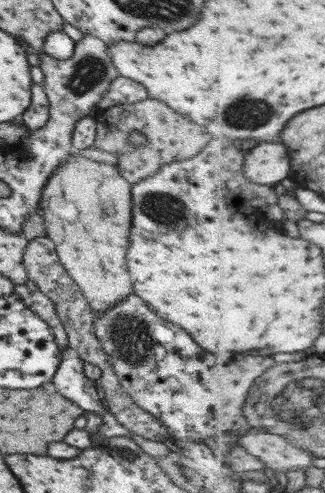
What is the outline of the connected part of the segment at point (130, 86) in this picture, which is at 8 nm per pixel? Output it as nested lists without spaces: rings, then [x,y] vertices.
[[[123,76],[115,77],[110,86],[105,90],[98,110],[109,109],[116,105],[135,104],[148,98],[148,92],[142,84]]]

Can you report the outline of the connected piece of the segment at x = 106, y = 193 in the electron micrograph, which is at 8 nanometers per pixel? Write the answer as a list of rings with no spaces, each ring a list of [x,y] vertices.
[[[70,152],[64,164],[49,176],[41,194],[39,209],[45,220],[47,237],[55,244],[60,262],[86,295],[90,311],[96,318],[113,304],[132,294],[132,278],[126,270],[126,250],[132,226],[131,184],[116,165],[106,165]]]

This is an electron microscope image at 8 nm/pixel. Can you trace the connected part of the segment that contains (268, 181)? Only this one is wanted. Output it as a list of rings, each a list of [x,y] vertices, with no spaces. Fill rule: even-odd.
[[[262,144],[260,148],[252,148],[244,164],[244,174],[256,183],[263,185],[279,185],[292,172],[290,148],[286,144]]]

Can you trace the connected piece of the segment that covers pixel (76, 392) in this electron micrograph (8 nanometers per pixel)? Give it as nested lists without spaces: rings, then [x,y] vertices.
[[[70,346],[62,348],[62,358],[57,372],[51,380],[66,398],[70,398],[84,412],[103,416],[106,409],[100,403],[96,382],[90,380],[83,372],[85,360],[80,358]]]

